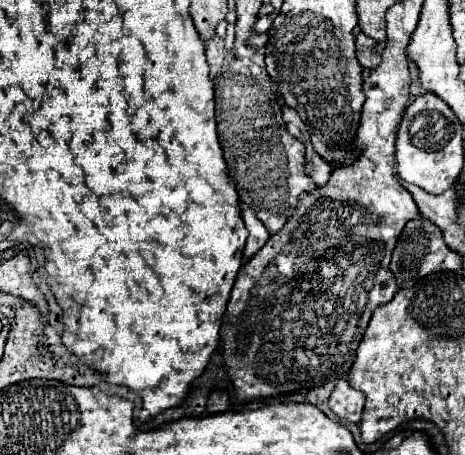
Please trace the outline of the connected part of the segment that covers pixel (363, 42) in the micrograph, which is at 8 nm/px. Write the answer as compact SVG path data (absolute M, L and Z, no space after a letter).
M362 31L356 35L356 57L362 65L366 65L368 69L378 65L378 55L382 51L382 45L376 43L374 39L366 37Z

